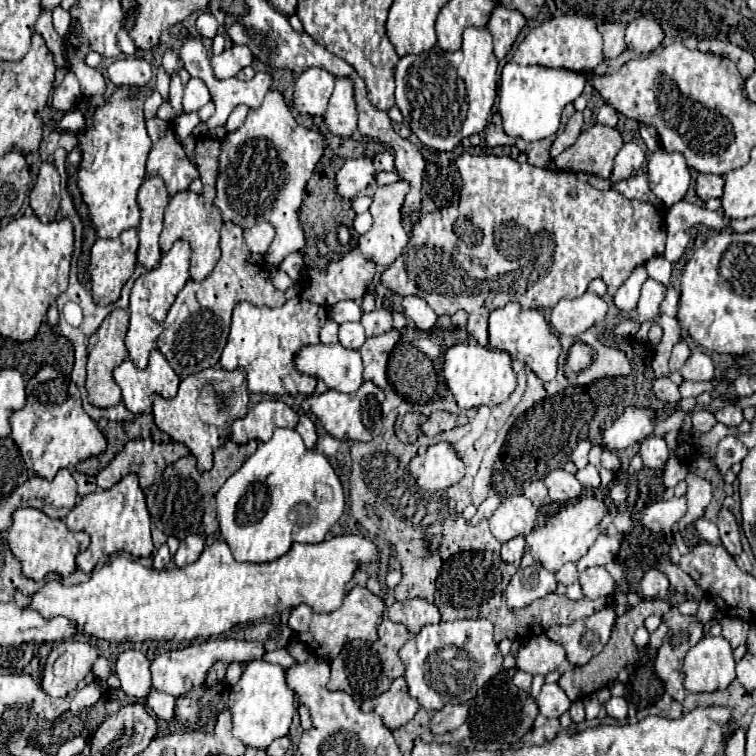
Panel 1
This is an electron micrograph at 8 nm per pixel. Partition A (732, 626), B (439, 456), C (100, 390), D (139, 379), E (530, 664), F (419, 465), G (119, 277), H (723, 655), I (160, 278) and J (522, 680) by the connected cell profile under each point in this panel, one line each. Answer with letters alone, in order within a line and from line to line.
A
B F
C
D
E
G
H
I
J

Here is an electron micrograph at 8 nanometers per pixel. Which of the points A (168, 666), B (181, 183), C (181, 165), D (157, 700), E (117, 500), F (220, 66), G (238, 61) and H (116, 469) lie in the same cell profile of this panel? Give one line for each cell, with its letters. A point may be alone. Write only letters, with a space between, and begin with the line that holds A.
A
B C
D
E
F G
H

